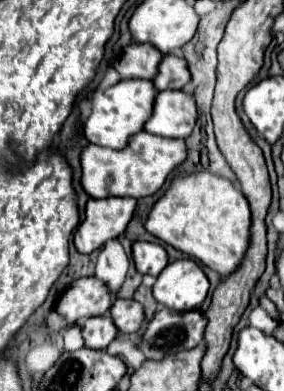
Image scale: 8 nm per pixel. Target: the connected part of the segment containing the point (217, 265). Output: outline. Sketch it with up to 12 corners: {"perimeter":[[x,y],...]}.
{"perimeter":[[210,171],[180,173],[146,231],[220,275],[250,235],[242,191]]}

